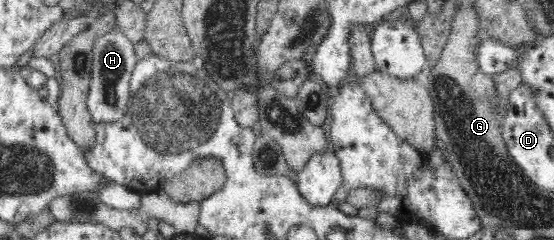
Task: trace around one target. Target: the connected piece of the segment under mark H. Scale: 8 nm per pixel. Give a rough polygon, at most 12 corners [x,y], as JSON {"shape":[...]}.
{"shape":[[116,24],[94,38],[86,106],[95,123],[126,115],[137,64]]}

